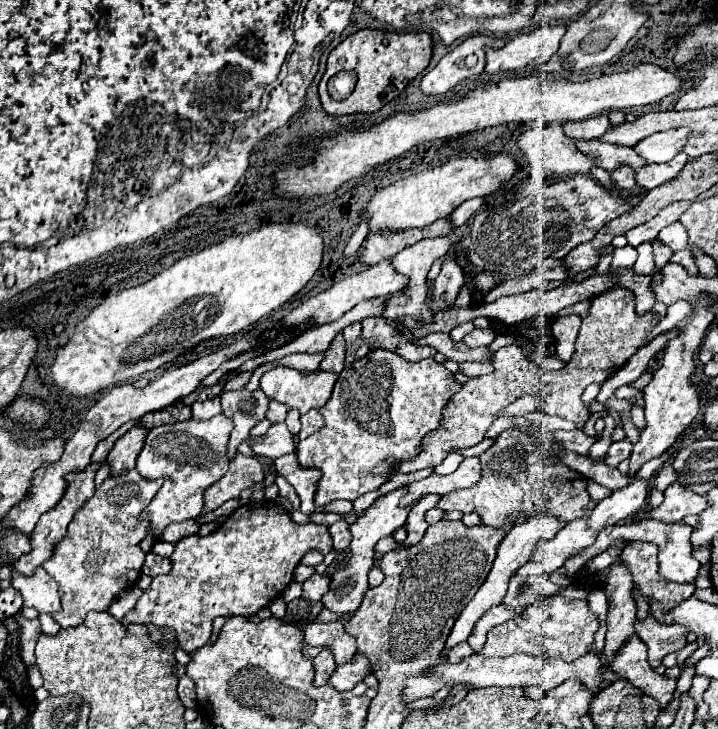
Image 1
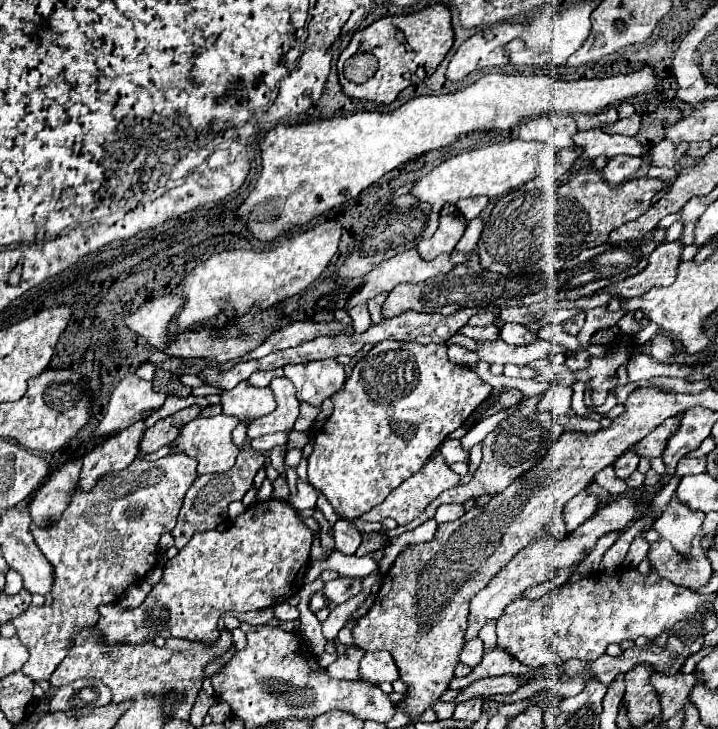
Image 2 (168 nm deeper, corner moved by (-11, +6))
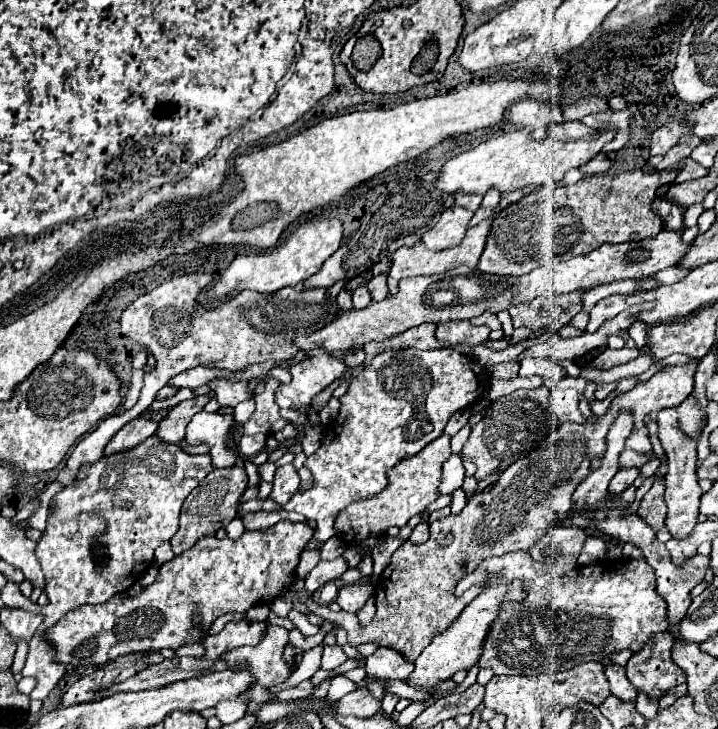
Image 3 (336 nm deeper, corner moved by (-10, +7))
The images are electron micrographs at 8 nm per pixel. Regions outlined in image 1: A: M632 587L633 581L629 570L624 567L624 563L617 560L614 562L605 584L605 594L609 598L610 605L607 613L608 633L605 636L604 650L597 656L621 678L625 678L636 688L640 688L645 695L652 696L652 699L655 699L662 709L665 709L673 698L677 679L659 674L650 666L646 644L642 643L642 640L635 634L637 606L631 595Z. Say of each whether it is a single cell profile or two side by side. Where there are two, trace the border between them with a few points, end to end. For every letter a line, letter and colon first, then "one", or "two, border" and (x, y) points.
A: two, border (634, 634), (610, 659), (604, 656), (603, 650)

